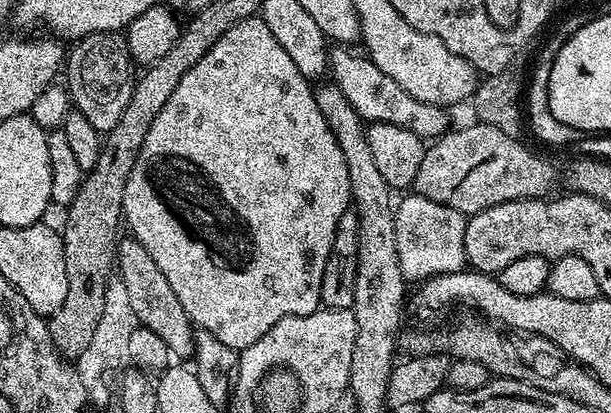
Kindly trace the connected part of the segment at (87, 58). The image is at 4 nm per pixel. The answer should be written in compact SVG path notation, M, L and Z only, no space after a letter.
M121 32L93 33L71 49L74 50L71 53L69 50L64 61L64 84L73 108L92 123L98 134L105 135L120 123L120 115L124 115L124 107L128 107L128 99L132 99L136 64L130 56L129 45Z

